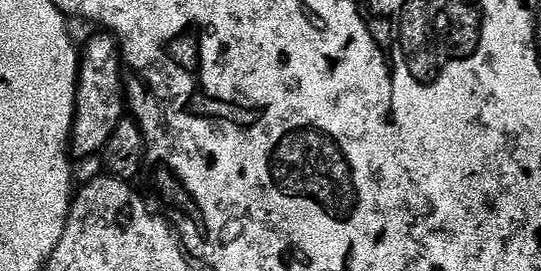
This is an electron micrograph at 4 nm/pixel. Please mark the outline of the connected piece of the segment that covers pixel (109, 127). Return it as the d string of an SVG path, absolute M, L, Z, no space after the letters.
M99 33L78 55L76 77L76 119L72 122L70 151L76 155L99 156L110 133L126 115L126 95L122 90L122 60L119 46L111 34Z

